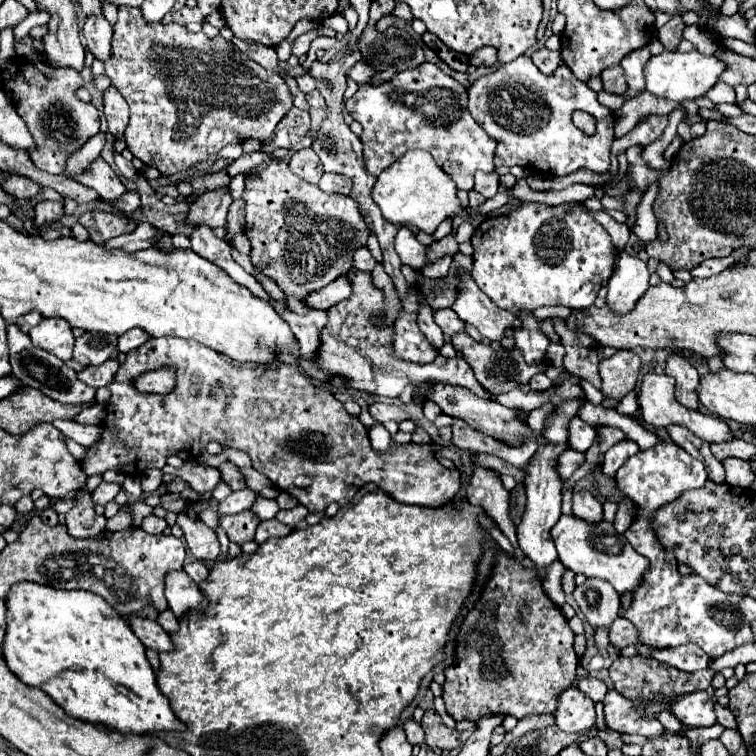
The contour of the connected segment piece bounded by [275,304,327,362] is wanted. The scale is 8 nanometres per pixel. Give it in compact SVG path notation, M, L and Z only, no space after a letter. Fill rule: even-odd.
M275 304L275 310L283 316L283 320L291 324L293 334L301 344L301 350L299 350L301 356L311 362L317 356L319 346L321 346L321 332L327 324L327 312L309 310L305 314L297 314L289 308L283 308L281 304Z

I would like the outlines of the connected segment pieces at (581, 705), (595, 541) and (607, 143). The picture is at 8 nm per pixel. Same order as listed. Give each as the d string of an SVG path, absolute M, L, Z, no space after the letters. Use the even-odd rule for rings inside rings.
M567 688L559 696L555 724L569 734L585 734L595 726L595 702L577 688Z
M561 516L555 528L551 530L551 536L557 544L559 560L565 564L565 568L573 570L575 574L585 574L587 578L601 578L607 580L619 594L629 592L633 594L643 584L643 574L649 570L649 562L645 556L635 552L635 548L627 542L625 536L621 536L611 522L601 524L587 524L575 516Z
M519 56L503 64L497 72L475 80L469 86L471 116L481 128L497 140L495 166L535 168L545 176L565 176L579 168L607 174L611 164L613 112L597 102L597 94L573 76L569 66L561 64L551 76L539 72L531 58ZM575 110L585 110L597 118L595 136L583 134L571 122Z

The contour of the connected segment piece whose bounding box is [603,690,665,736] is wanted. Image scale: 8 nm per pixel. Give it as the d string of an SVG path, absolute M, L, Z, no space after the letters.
M609 690L605 696L605 720L607 726L621 734L643 734L643 736L661 736L665 732L659 720L641 718L633 704L623 698L619 692Z

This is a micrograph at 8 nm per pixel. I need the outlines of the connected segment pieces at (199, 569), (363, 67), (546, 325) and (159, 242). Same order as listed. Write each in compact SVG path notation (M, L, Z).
M191 562L191 564L187 564L183 570L185 570L197 584L205 582L207 576L209 576L209 568L207 568L203 562Z
M357 62L357 64L347 72L347 78L355 80L357 84L363 84L363 82L369 82L369 78L371 78L373 74L375 74L375 72L371 72L371 66L369 66L369 64Z
M551 318L541 320L541 322L539 322L539 328L543 330L543 334L545 334L553 344L559 344L559 342L561 342L561 340L559 340L559 336L557 336L557 332L555 332L555 322L553 322Z
M161 230L157 236L155 236L155 240L153 240L153 248L155 250L161 250L161 252L165 252L165 254L171 254L173 250L175 250L175 246L173 246L173 234L171 232L167 232L167 230Z

